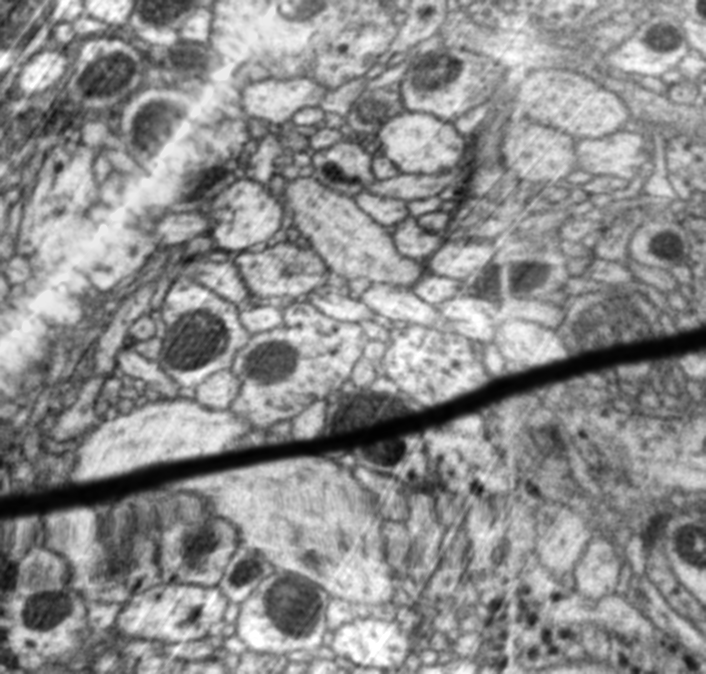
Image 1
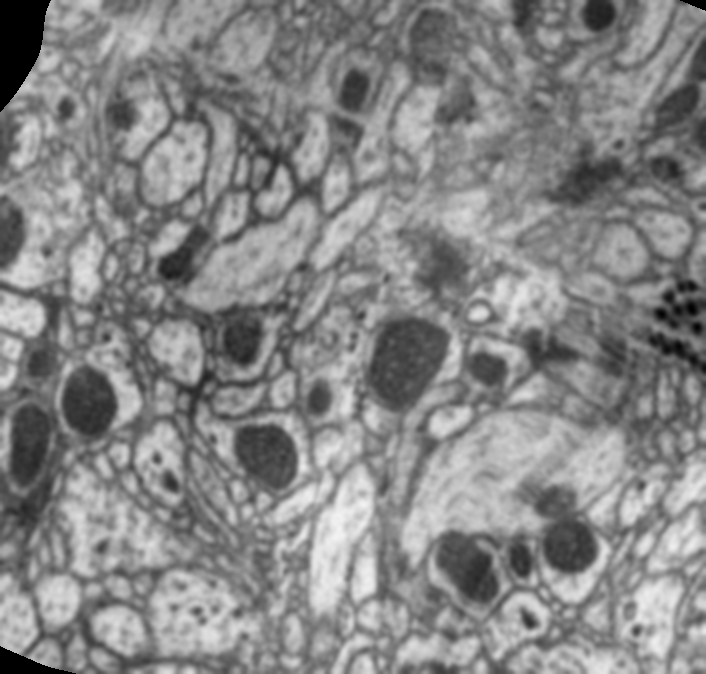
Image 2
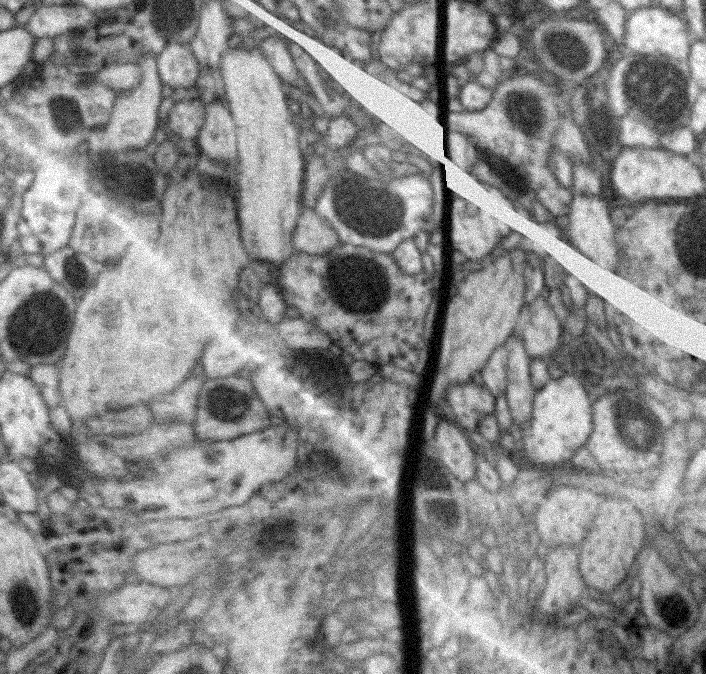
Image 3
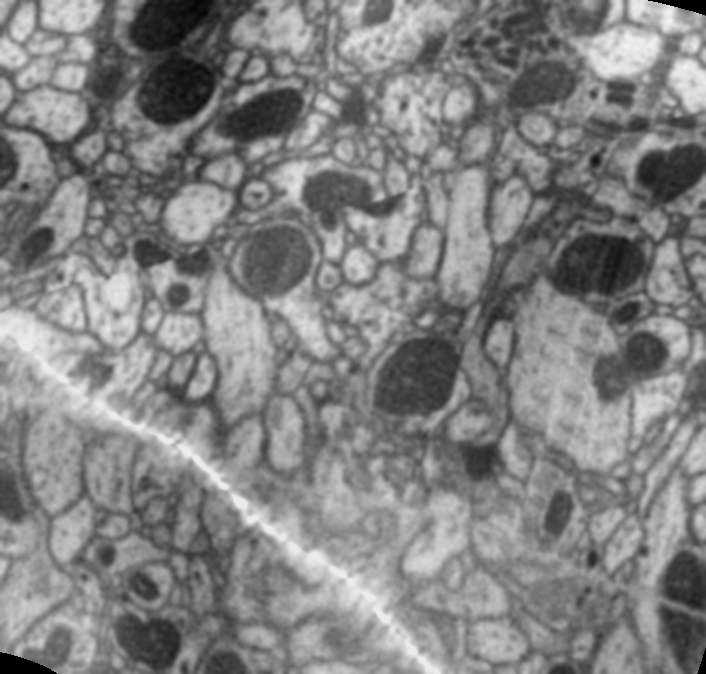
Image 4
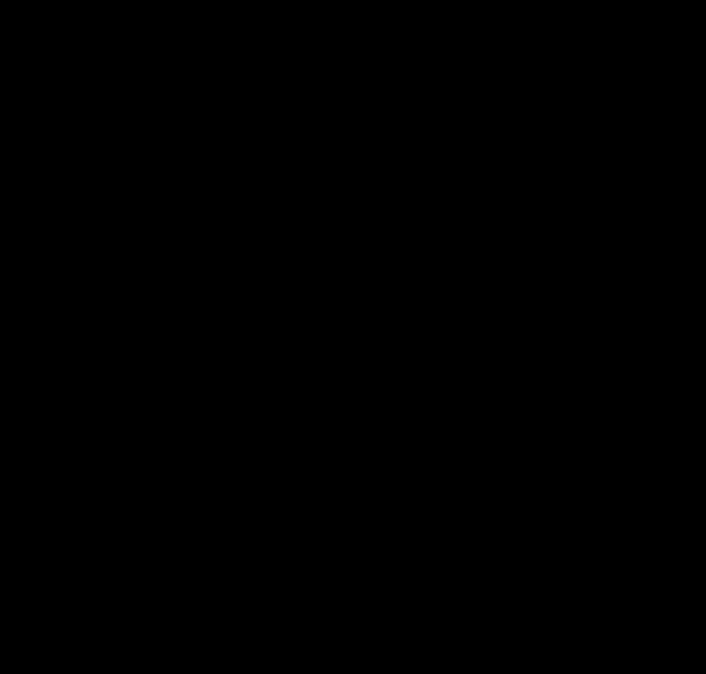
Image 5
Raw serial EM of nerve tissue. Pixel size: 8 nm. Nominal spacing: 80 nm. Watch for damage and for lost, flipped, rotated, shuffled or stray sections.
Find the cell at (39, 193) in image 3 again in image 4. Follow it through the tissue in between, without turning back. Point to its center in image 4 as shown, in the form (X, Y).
(668, 283)

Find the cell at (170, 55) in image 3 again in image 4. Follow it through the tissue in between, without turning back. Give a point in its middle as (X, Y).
(540, 129)

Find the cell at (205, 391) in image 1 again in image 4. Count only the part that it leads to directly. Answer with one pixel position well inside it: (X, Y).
(426, 252)

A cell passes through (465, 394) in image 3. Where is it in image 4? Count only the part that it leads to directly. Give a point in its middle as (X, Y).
(202, 382)

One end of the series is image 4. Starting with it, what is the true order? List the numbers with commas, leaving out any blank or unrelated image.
4, 2, 1, 3

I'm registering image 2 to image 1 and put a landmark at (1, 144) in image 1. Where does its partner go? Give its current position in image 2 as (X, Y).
(15, 575)

